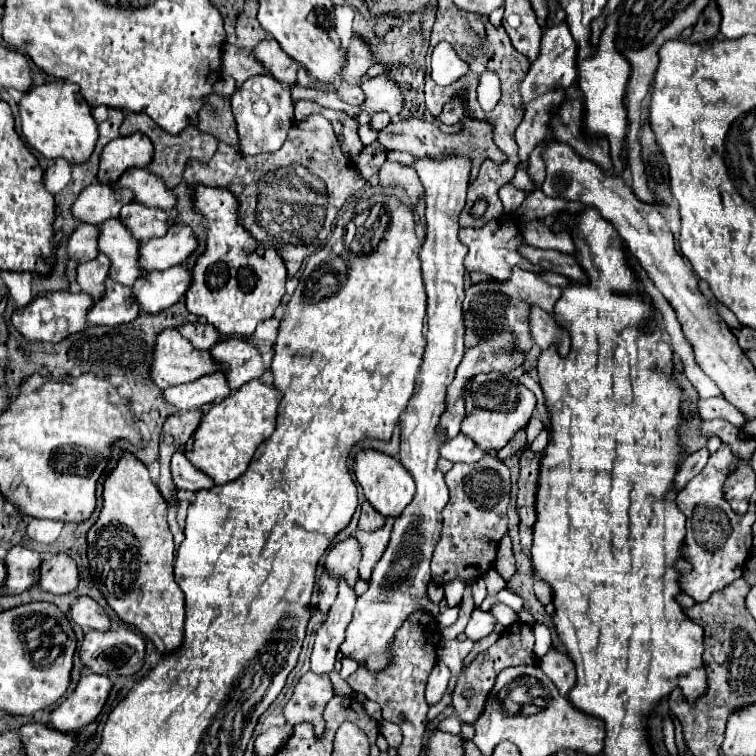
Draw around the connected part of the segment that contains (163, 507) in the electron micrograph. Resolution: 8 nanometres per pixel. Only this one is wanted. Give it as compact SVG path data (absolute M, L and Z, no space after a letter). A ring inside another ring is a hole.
M122 451L116 467L104 479L104 505L94 527L86 535L90 575L108 605L126 625L146 635L158 653L170 653L182 643L184 635L184 593L174 581L174 539L168 525L168 505L156 483L152 483L148 467L130 451Z

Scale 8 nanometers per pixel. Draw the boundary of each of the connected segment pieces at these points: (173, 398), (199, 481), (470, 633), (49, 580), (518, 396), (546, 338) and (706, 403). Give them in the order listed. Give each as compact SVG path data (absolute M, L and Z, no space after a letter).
M212 373L212 377L200 377L200 381L190 381L188 385L176 385L164 389L164 399L180 411L196 409L206 403L216 403L230 393L226 377L222 373Z
M184 453L172 455L172 481L176 489L188 489L188 491L200 491L206 487L214 487L212 479L208 479L194 465L190 465Z
M474 609L472 611L472 619L468 621L468 625L464 629L464 635L470 641L478 641L478 639L486 637L494 629L494 625L496 625L496 619L490 613Z
M60 553L50 559L44 559L40 565L40 579L38 587L42 591L54 593L54 595L64 595L70 593L78 587L78 567L72 557Z
M496 371L490 375L472 377L472 381L468 381L468 389L464 389L464 399L468 413L460 423L460 431L484 451L502 449L518 429L526 427L536 407L536 397L530 389L526 389L520 381L508 379Z
M532 305L532 309L530 309L530 335L532 335L532 341L540 349L546 349L552 343L556 343L560 355L566 355L570 351L568 333L556 325L556 321L550 313L546 313L544 309L540 309L536 305Z
M722 395L718 397L712 397L712 399L700 399L698 401L698 415L702 419L726 419L730 421L732 425L738 425L742 427L744 425L744 415L734 407L730 405Z

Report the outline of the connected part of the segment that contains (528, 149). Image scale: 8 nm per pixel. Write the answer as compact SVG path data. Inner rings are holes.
M564 89L546 93L538 99L534 99L532 103L526 105L526 113L522 123L516 129L516 143L520 147L520 161L528 161L528 155L532 153L532 149L546 139L548 135L548 113L552 107L560 105L560 101L564 99Z

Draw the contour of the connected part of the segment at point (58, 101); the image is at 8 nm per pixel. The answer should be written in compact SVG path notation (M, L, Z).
M52 81L30 87L30 91L24 93L18 109L22 119L22 133L28 145L40 151L46 159L62 157L70 163L82 163L92 155L98 139L98 125L74 83Z

